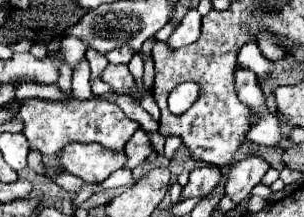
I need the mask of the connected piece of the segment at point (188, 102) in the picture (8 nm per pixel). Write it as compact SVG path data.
M181 83L177 85L171 95L169 95L169 111L175 113L175 115L181 115L185 113L197 99L199 95L199 85L197 83Z

